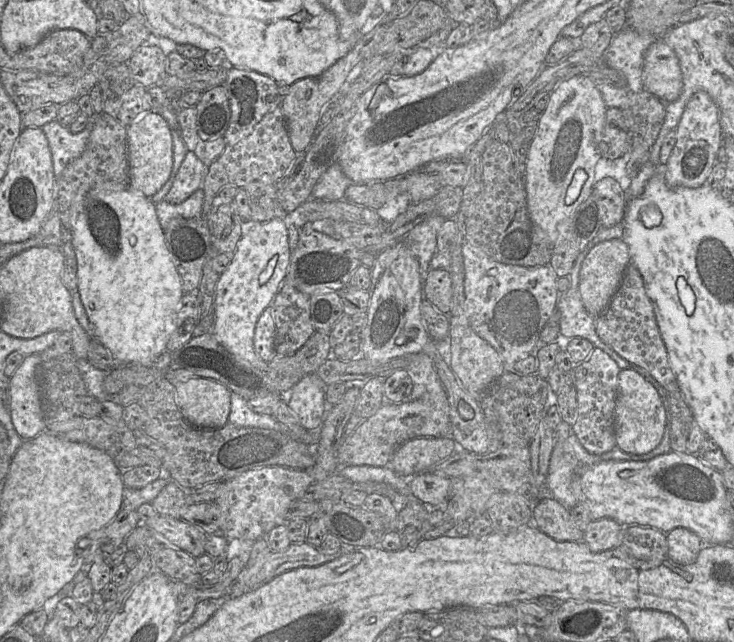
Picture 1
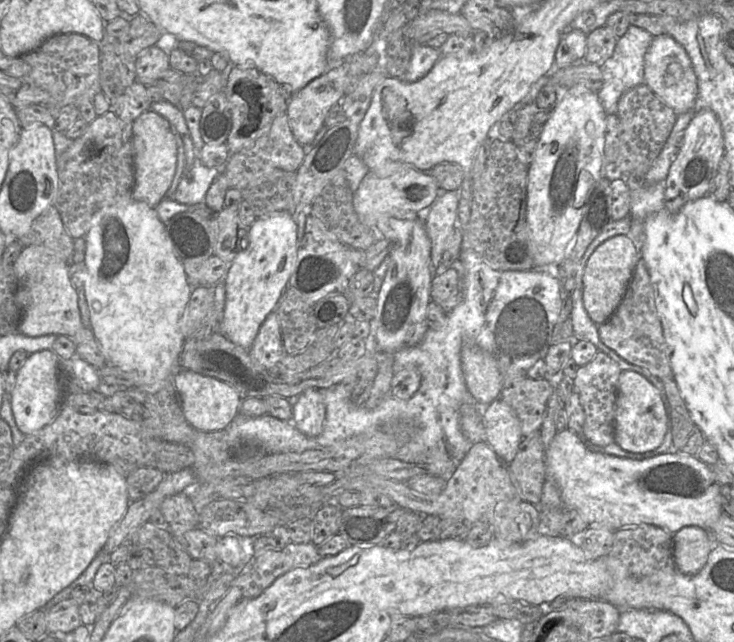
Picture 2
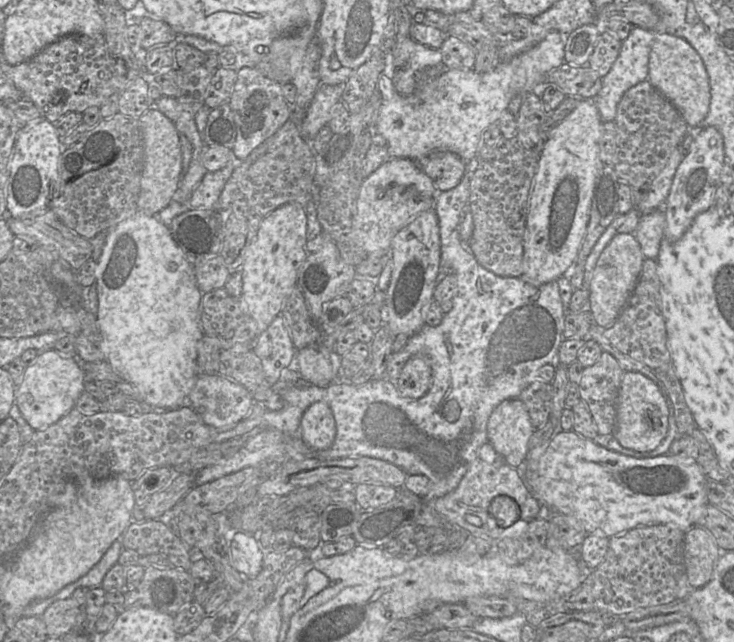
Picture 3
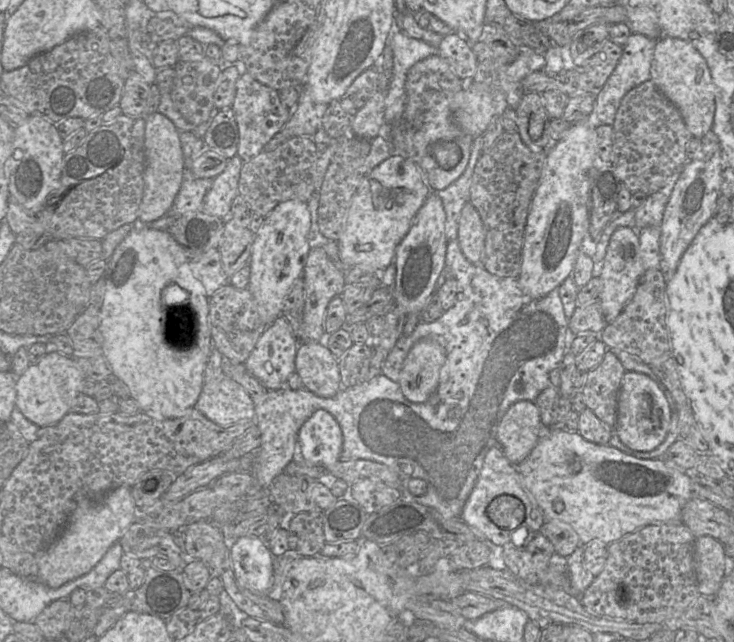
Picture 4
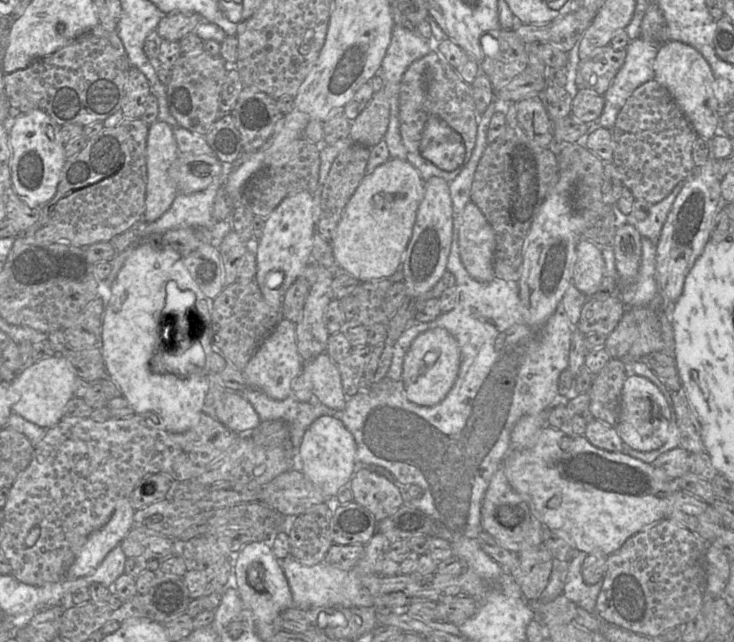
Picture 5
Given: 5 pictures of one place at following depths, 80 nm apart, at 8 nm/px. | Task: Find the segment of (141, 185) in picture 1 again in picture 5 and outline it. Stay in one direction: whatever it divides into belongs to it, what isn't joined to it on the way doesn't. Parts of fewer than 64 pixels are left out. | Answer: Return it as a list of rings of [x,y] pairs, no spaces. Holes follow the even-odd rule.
[[[161,120],[149,126],[146,146],[147,185],[143,221],[154,222],[172,205],[178,189],[169,169],[179,154],[172,127]]]

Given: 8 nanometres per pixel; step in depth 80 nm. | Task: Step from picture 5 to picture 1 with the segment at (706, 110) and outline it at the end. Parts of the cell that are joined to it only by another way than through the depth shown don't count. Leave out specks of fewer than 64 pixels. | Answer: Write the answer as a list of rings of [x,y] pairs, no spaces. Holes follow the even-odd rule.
[[[658,38],[645,53],[643,84],[645,90],[666,104],[675,101],[682,92],[679,60],[663,38]]]

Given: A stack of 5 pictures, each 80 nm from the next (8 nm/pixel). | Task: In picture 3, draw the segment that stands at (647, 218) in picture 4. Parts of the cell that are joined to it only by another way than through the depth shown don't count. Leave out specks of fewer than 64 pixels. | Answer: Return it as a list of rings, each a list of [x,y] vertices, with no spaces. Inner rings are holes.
[[[685,138],[672,152],[664,169],[651,182],[651,184],[649,184],[643,199],[638,206],[636,206],[641,215],[648,214],[664,206],[670,192],[675,172],[685,155],[685,151],[682,149],[684,143]]]

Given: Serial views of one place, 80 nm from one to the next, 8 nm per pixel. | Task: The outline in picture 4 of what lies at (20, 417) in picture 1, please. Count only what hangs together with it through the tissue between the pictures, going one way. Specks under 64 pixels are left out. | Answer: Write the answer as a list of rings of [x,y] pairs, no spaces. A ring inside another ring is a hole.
[[[49,349],[37,363],[30,364],[25,372],[16,378],[15,407],[39,428],[54,425],[70,412],[73,402],[81,394],[84,380],[82,370],[74,357]]]

